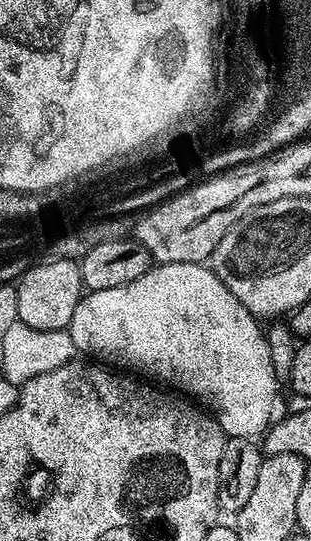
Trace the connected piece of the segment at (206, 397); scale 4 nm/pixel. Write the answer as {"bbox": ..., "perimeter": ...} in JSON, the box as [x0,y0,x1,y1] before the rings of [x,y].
{"bbox":[69,263,285,439],"perimeter":[[[164,263],[152,266],[145,277],[137,277],[129,285],[87,291],[69,330],[76,352],[84,351],[92,360],[150,377],[194,397],[217,420],[224,435],[255,439],[285,414],[279,392],[281,375],[275,370],[259,323],[210,266]]]}

